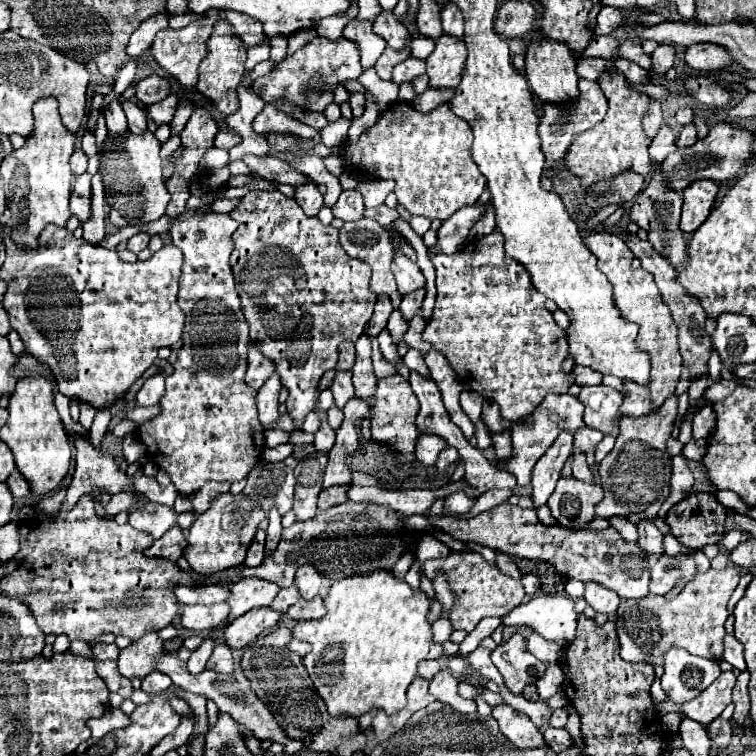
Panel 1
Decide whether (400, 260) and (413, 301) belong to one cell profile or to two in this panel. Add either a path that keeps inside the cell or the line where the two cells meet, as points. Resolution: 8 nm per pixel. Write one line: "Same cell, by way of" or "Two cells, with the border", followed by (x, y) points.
Two cells, with the border (403, 295), (410, 294), (411, 292), (413, 292), (413, 290), (418, 290), (419, 288), (425, 287)

